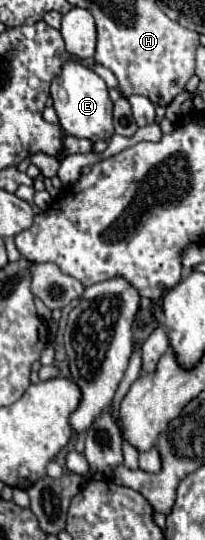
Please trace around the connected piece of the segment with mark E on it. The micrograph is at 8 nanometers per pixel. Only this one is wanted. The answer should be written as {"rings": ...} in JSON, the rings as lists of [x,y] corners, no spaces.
{"rings":[[[69,60],[63,66],[63,72],[53,80],[51,84],[51,98],[53,98],[53,108],[59,116],[61,128],[75,138],[87,138],[87,140],[109,140],[113,132],[113,102],[109,100],[107,86],[103,78],[99,78],[93,70],[81,66],[75,60]]]}

